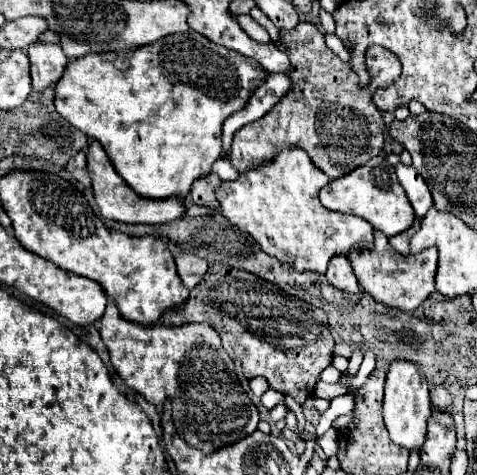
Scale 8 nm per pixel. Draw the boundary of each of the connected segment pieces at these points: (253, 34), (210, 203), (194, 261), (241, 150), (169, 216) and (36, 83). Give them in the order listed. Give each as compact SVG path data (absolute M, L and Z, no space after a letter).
M234 16L238 20L238 24L250 34L250 38L254 38L256 42L270 42L268 32L264 30L264 26L260 26L258 22L252 20L252 16Z
M208 174L202 180L196 180L190 192L190 200L198 206L206 206L212 210L212 214L218 214L218 200L214 196L214 190L220 186L220 178L216 174Z
M192 254L178 256L176 266L178 266L178 274L180 274L180 278L188 290L192 290L208 270L208 262L198 258L198 256L192 256Z
M300 22L298 28L294 28L294 36L292 36L292 32L282 32L282 40L288 46L288 56L290 56L290 62L294 66L290 72L290 76L294 78L292 90L266 116L246 124L244 128L240 128L234 134L232 148L230 148L232 166L242 174L242 172L248 172L248 168L268 164L270 160L274 160L276 152L282 152L284 148L296 146L296 148L306 150L310 154L310 160L324 174L328 174L332 180L336 180L338 176L344 176L346 172L352 172L354 168L366 164L370 158L378 156L382 146L384 146L384 132L382 132L384 120L370 98L372 88L358 88L356 72L348 64L344 64L326 46L324 34L314 24Z
M90 138L88 140L88 152L86 152L86 160L88 160L88 174L92 178L92 190L94 190L94 198L96 204L100 208L100 214L106 220L114 220L114 222L124 222L124 224L162 224L162 222L170 222L170 220L178 220L184 216L184 202L180 198L166 198L166 200L148 200L138 196L114 170L112 162L108 160L104 148Z
M30 44L28 58L32 64L32 88L42 92L54 86L68 64L62 48L58 44Z

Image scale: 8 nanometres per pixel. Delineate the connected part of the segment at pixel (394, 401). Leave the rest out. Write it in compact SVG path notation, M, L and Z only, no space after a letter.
M396 360L390 364L388 376L386 376L386 394L384 394L384 404L382 404L382 414L386 428L390 432L390 440L406 450L422 450L424 438L426 438L426 422L432 414L432 402L430 402L430 392L428 392L428 382L424 374L420 372L418 364L406 362L406 360Z

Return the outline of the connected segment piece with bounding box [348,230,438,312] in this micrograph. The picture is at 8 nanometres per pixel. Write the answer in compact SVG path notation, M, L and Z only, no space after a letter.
M376 230L374 238L376 238L376 246L372 252L352 252L348 258L360 286L378 304L384 304L388 308L396 308L402 312L414 312L422 302L426 302L432 296L432 292L436 292L434 276L436 276L436 268L438 268L437 248L432 246L422 251L422 254L404 258L388 244L388 238L382 232Z

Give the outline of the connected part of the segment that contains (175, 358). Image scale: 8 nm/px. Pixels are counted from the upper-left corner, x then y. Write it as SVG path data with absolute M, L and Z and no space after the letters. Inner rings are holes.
M108 302L108 308L104 316L100 318L100 336L110 352L110 362L116 370L116 374L124 380L124 384L132 390L136 390L146 402L154 406L164 406L166 400L172 404L172 420L178 428L178 434L184 436L184 440L192 446L202 450L204 454L216 452L218 448L230 446L246 436L250 436L258 426L258 410L252 404L250 396L242 390L232 358L226 354L226 350L220 344L220 336L210 328L208 324L184 324L178 328L172 326L140 326L134 322L128 322L120 316L114 302Z

